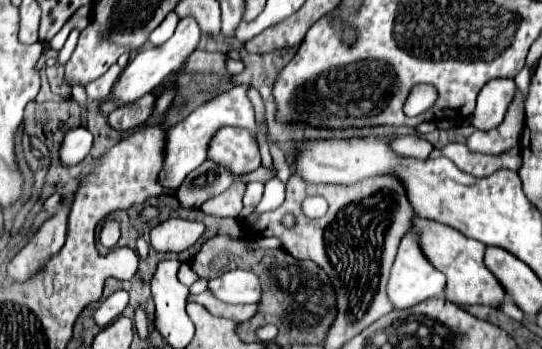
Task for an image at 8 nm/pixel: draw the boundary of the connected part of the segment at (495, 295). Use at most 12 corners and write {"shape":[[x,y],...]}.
{"shape":[[413,217],[421,251],[445,273],[447,301],[497,307],[505,289],[485,245]]}

